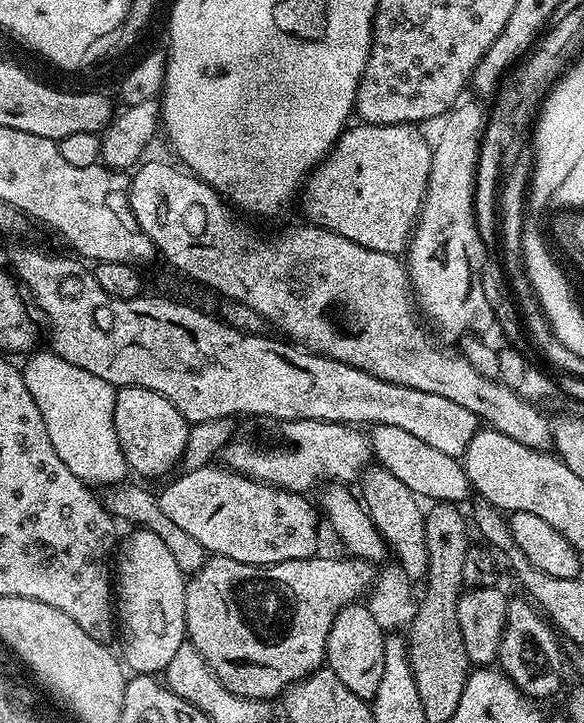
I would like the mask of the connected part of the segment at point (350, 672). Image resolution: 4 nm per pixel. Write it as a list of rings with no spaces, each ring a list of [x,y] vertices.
[[[364,602],[345,604],[328,631],[326,666],[338,674],[342,686],[369,702],[378,694],[378,682],[382,678],[385,635],[386,632],[374,622],[369,605]]]

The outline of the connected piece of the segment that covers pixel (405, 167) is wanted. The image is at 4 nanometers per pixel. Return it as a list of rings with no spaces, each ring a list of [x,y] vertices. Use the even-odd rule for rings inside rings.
[[[366,124],[349,127],[336,141],[331,152],[312,169],[303,185],[304,212],[313,225],[342,234],[366,250],[400,254],[407,249],[412,230],[420,217],[420,207],[428,189],[432,144],[415,124]]]

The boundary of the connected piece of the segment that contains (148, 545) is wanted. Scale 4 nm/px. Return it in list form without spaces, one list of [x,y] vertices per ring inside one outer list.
[[[148,528],[129,532],[132,533],[125,540],[123,537],[114,556],[114,616],[118,621],[118,636],[120,632],[124,639],[122,660],[129,669],[133,668],[133,673],[160,674],[167,669],[178,646],[186,643],[186,576],[178,570],[178,562],[170,558],[170,549],[158,534]]]

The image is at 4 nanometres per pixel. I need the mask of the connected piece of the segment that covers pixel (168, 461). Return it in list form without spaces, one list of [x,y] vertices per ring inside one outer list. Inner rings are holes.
[[[121,388],[114,402],[114,430],[129,469],[140,476],[160,476],[179,465],[186,450],[189,423],[162,394],[145,388]]]

